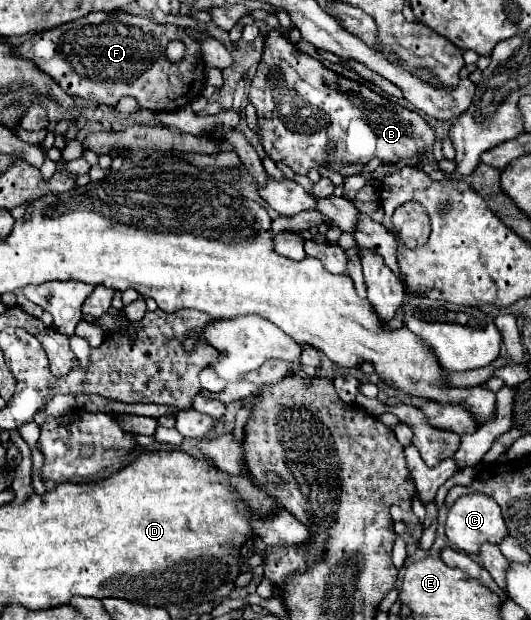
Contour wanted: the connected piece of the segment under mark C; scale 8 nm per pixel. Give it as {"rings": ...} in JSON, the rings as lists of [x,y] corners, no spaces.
{"rings":[[[466,494],[456,500],[456,504],[448,510],[448,520],[446,520],[446,536],[452,542],[454,548],[468,552],[468,554],[478,554],[480,546],[484,542],[498,544],[502,538],[506,538],[508,530],[504,524],[504,518],[500,514],[500,506],[484,494]]]}

